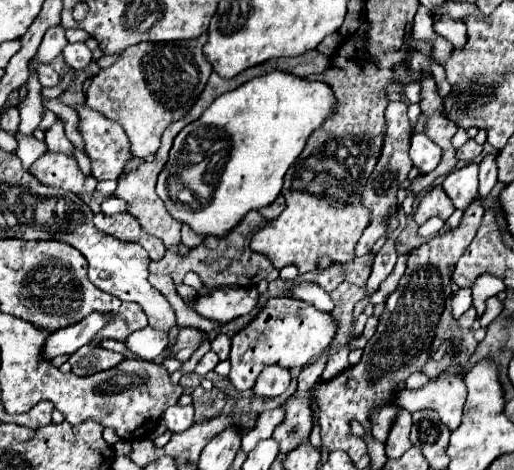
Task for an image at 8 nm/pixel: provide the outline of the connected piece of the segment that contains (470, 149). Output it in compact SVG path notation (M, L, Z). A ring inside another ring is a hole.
M467 140L459 150L457 150L457 158L461 162L471 162L473 158L477 158L481 154L483 146L479 146L475 140Z

